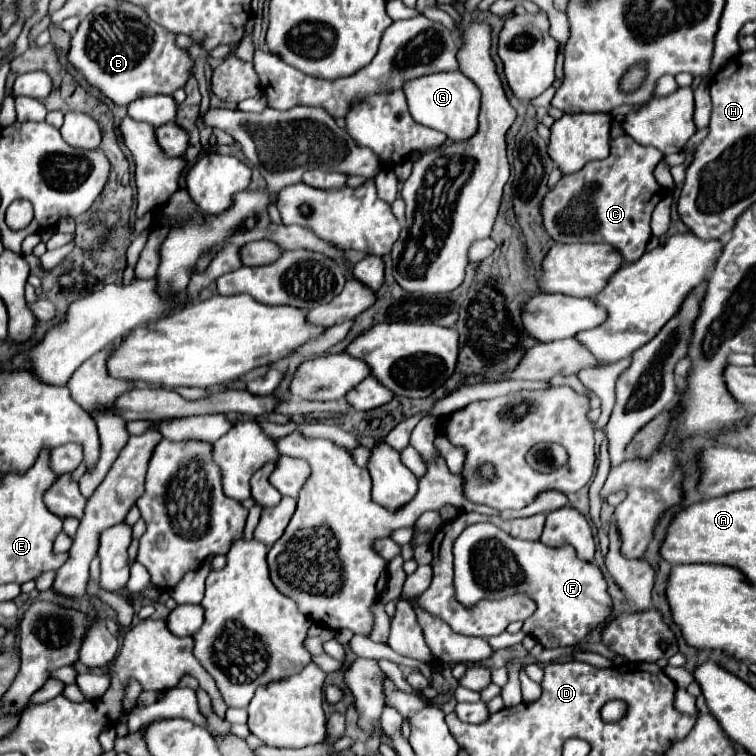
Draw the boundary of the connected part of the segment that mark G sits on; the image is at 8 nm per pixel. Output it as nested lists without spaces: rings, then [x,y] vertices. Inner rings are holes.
[[[462,71],[424,75],[424,77],[418,77],[416,81],[408,81],[408,85],[404,85],[402,91],[406,95],[408,109],[414,121],[442,131],[444,135],[448,135],[450,141],[464,141],[472,137],[472,133],[476,133],[480,91]]]

